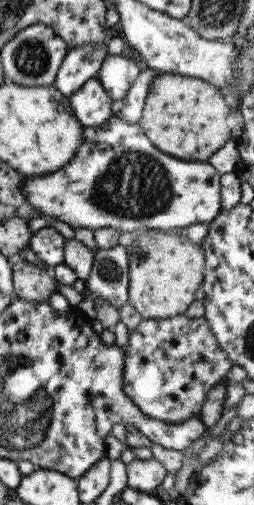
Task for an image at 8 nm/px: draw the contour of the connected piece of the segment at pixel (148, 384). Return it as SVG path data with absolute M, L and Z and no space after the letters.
M179 314L165 319L142 319L134 330L129 331L128 343L123 346L126 355L123 390L143 414L164 424L182 424L190 418L199 418L208 392L224 383L234 363L226 357L217 344L208 321L202 316L190 318Z

